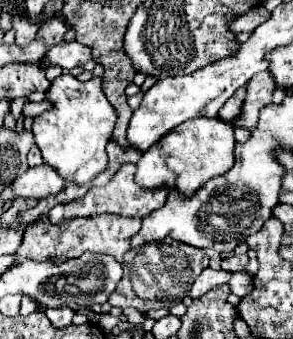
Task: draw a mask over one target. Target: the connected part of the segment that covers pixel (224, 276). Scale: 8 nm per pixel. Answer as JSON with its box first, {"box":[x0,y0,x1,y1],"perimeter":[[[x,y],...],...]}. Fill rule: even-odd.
{"box":[189,268,231,300],"perimeter":[[[205,268],[205,270],[197,276],[197,280],[193,282],[189,296],[191,296],[193,300],[195,300],[195,298],[201,298],[201,296],[203,296],[205,292],[209,292],[211,288],[217,288],[217,286],[221,286],[221,284],[227,284],[229,278],[231,278],[229,272]]]}

